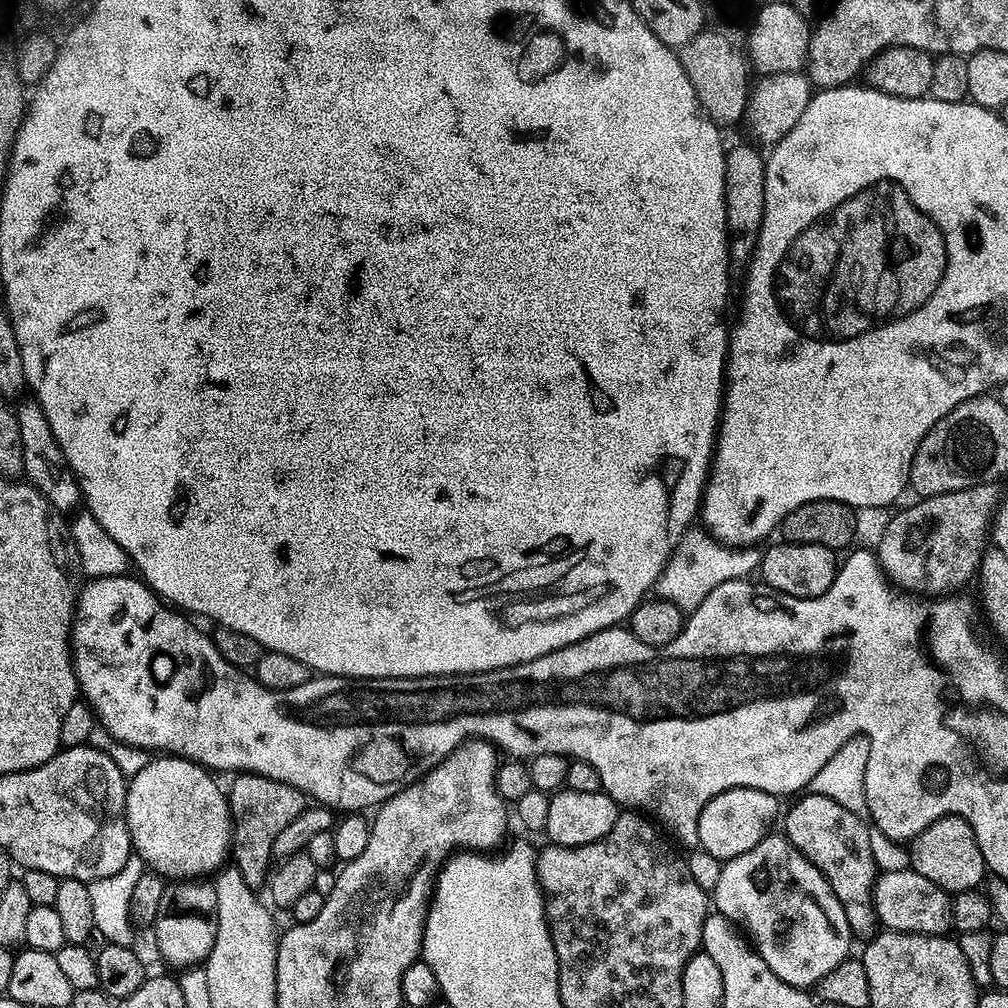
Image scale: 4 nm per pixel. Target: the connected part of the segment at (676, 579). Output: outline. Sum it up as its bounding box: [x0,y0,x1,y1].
[655,526,761,614]

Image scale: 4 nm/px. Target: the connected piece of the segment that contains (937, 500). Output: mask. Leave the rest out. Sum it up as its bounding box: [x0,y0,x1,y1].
[874,483,1002,598]

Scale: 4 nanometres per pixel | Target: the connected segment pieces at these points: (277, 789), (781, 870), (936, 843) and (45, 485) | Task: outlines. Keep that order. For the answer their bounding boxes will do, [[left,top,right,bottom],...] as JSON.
[[226,772,306,878],[714,836,854,989],[910,816,986,893],[15,399,82,514]]

